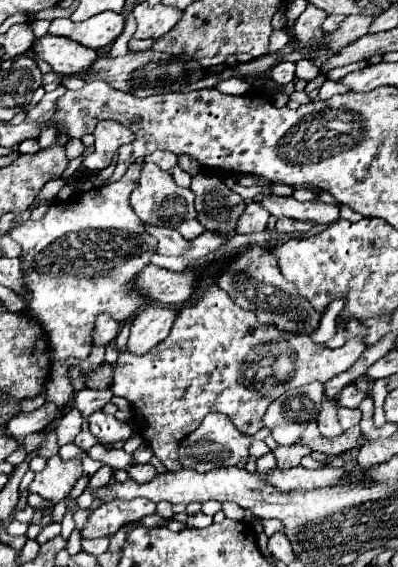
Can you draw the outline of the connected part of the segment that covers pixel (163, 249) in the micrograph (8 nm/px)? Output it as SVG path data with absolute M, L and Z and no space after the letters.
M146 225L146 229L158 239L158 255L182 255L190 247L190 241L186 241L176 229L152 225Z

